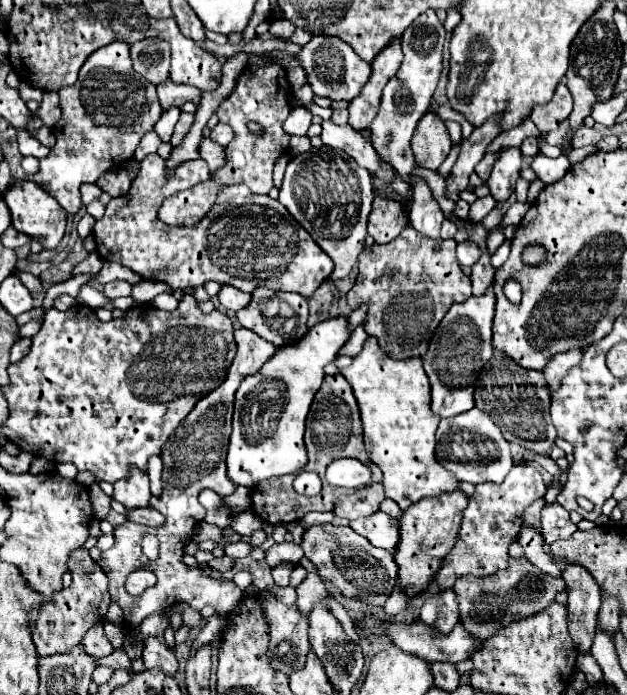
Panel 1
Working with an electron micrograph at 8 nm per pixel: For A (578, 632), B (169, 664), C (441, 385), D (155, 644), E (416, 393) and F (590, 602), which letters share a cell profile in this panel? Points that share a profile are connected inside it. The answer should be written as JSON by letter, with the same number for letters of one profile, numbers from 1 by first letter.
{"A":1,"B":2,"C":3,"D":2,"E":4,"F":1}

